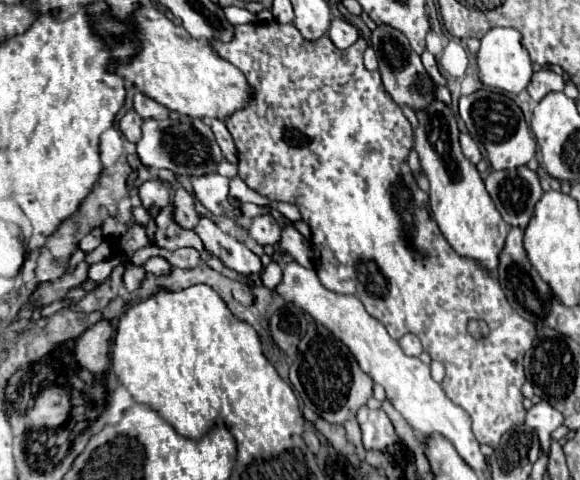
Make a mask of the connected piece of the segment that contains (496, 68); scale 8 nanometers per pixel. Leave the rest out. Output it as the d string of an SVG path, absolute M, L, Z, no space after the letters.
M492 28L486 32L486 36L480 40L480 50L476 54L478 72L484 86L500 88L510 94L520 94L528 86L532 78L532 62L526 48L520 44L520 38L520 32L514 28Z

